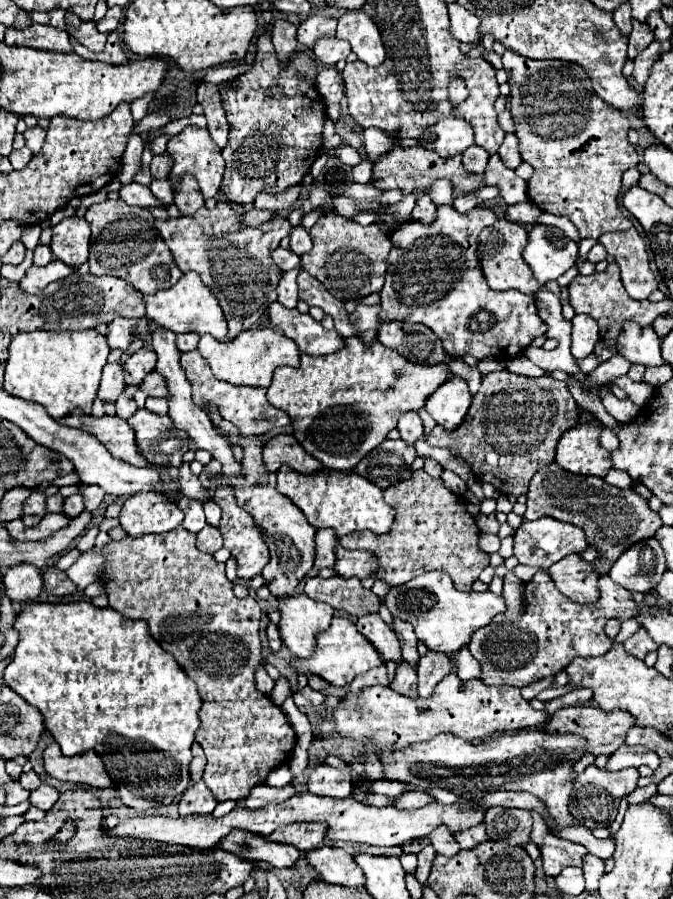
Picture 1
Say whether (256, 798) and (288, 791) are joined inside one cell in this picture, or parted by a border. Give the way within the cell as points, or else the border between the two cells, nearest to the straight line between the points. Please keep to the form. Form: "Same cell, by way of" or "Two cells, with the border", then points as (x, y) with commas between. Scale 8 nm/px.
Same cell, by way of (270, 794)

